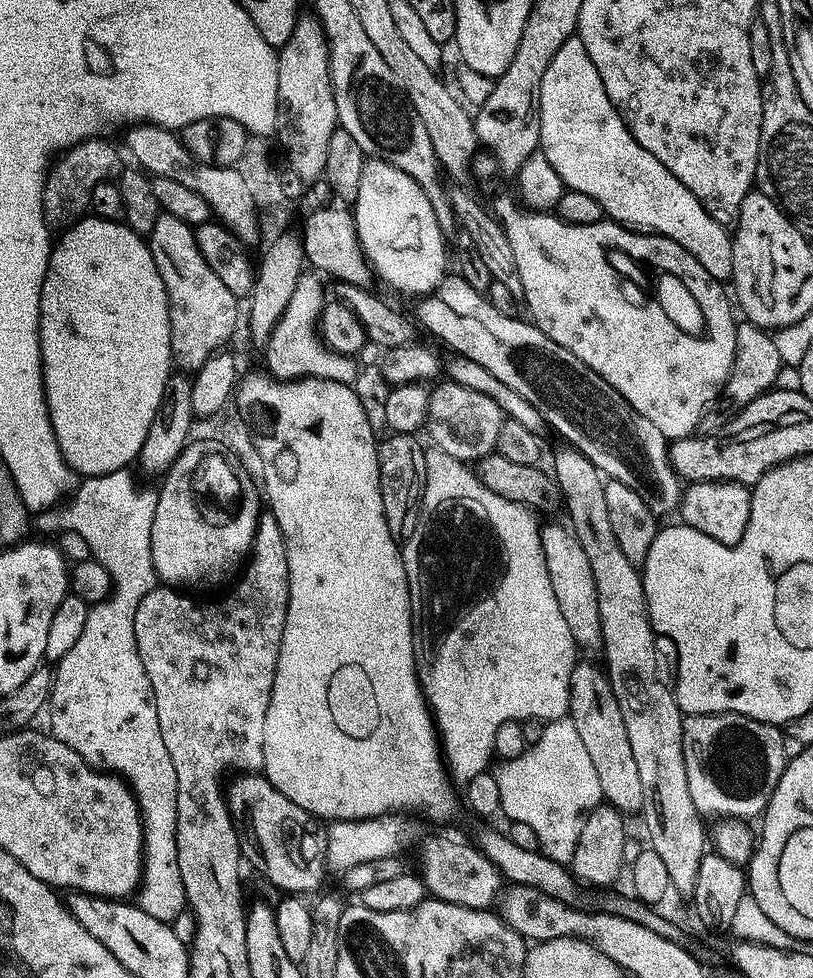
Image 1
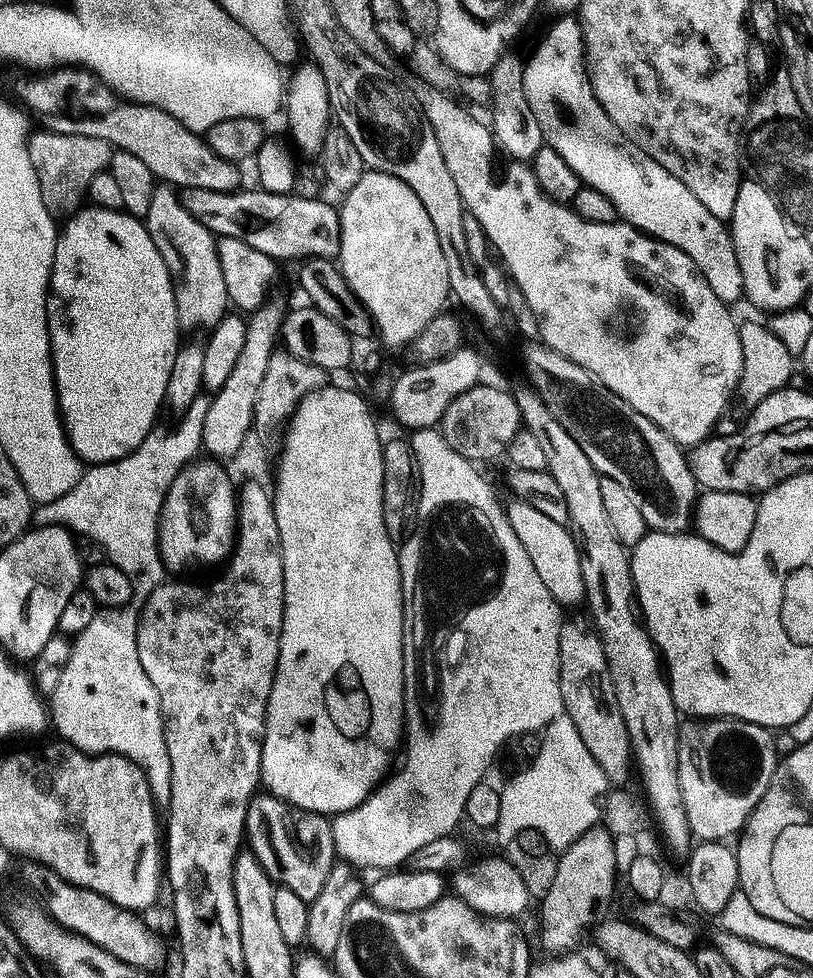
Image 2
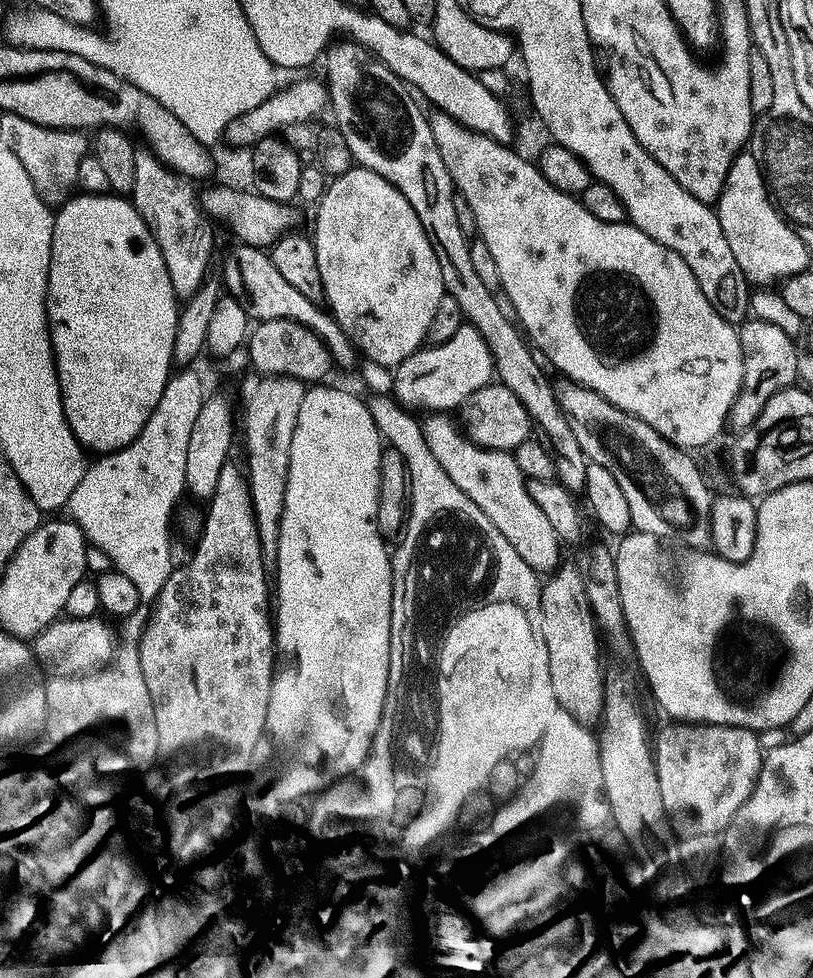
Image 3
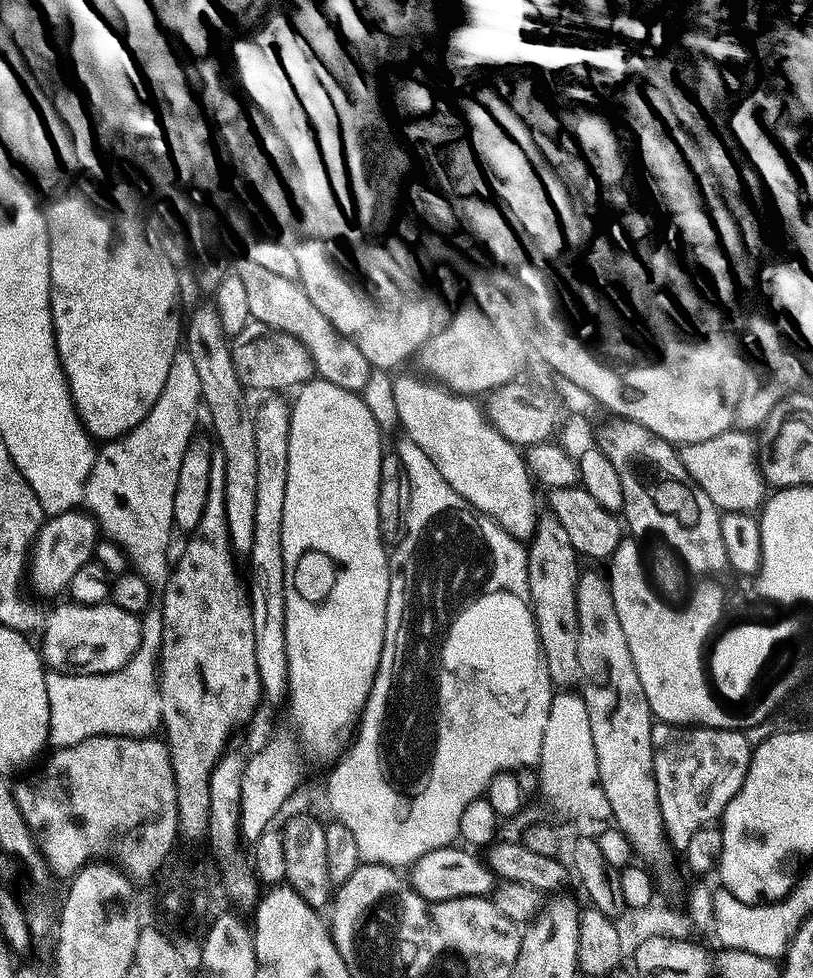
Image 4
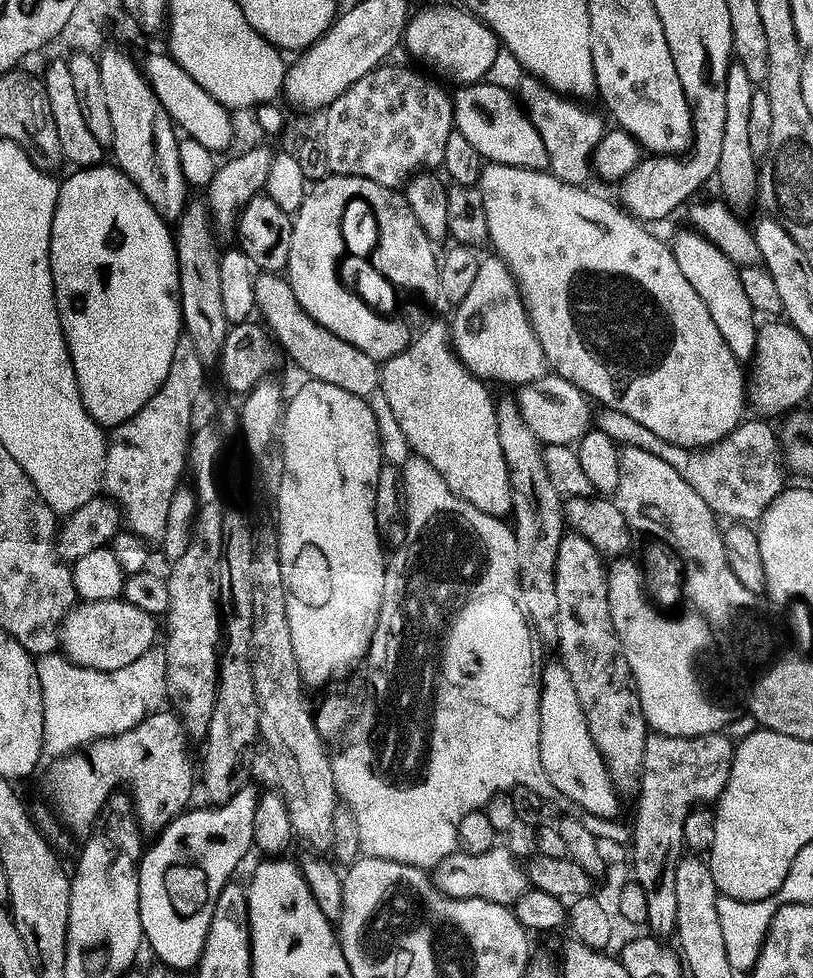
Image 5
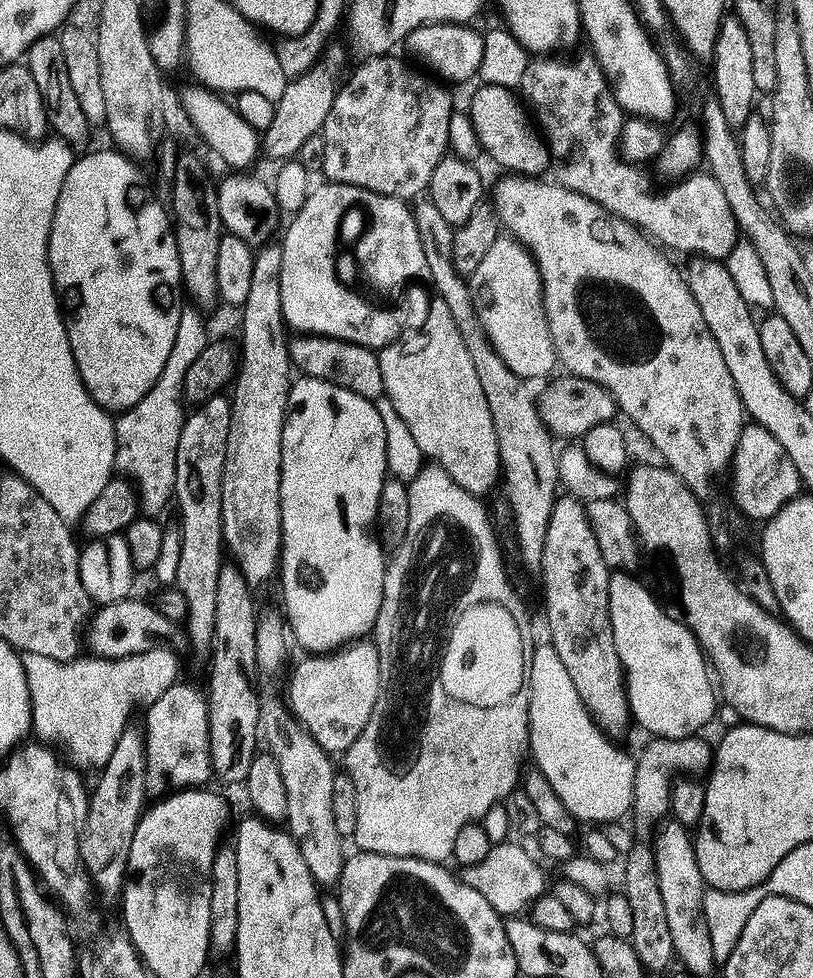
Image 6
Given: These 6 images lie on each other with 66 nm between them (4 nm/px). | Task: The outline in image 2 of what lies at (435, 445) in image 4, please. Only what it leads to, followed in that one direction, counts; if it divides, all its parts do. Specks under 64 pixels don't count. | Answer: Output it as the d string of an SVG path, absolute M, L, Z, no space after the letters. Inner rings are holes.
M516 500L512 505L508 504L507 516L514 534L517 535L518 542L526 548L530 561L534 564L534 569L543 581L546 589L560 606L565 609L572 608L575 604L585 603L588 591L586 582L582 578L582 560L580 551L576 545L576 538L565 525L553 522L551 518L546 518L542 510L534 510L526 502Z

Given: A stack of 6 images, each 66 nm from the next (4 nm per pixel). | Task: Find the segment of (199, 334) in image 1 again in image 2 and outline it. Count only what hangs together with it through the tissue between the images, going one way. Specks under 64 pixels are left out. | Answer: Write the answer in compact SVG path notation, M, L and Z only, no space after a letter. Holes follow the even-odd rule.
M157 190L153 194L146 219L148 233L154 238L154 246L158 246L158 254L162 254L170 270L181 325L188 329L205 324L205 329L211 330L230 312L226 278L222 278L222 262L216 250L217 237L206 230L190 210L186 210L175 191L164 191L168 192Z

